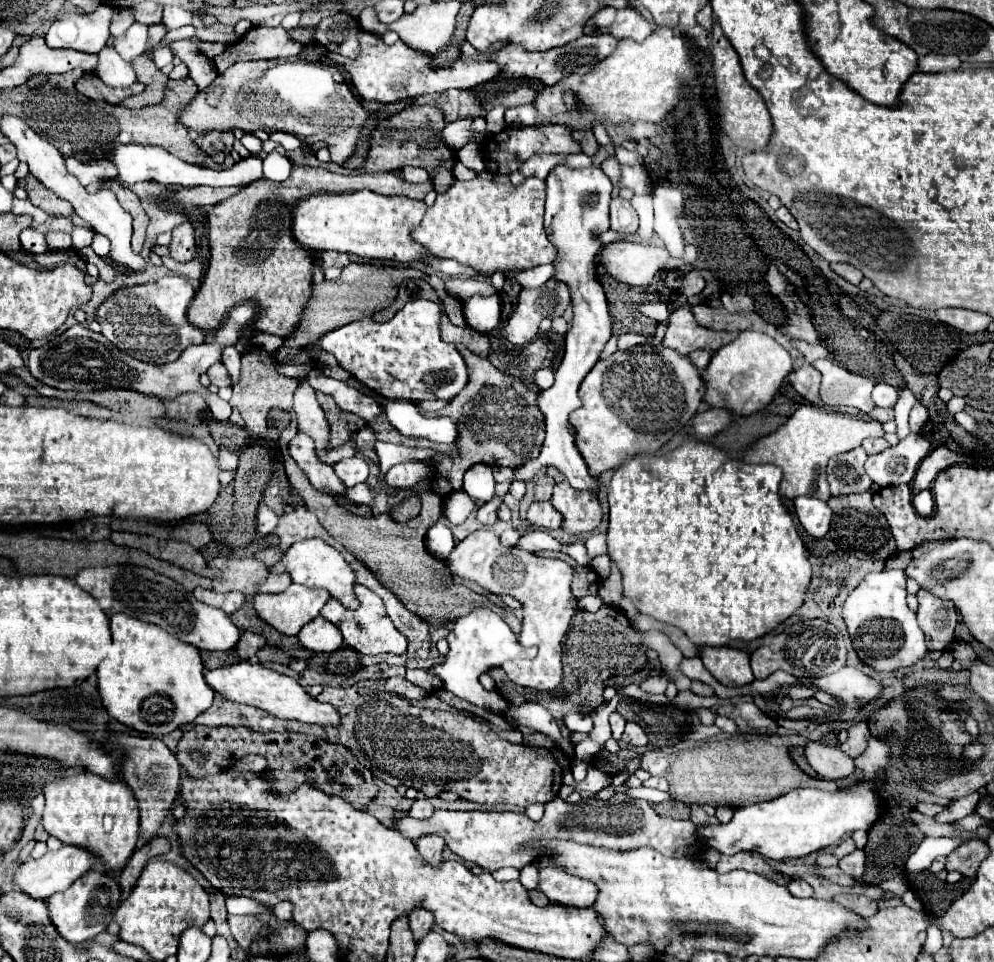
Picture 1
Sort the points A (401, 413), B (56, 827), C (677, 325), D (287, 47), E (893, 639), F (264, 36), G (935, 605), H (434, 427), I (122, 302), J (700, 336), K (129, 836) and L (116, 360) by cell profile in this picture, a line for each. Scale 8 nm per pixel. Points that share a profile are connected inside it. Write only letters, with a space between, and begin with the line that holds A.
A H
B K
C J
D F
E
G
I
L

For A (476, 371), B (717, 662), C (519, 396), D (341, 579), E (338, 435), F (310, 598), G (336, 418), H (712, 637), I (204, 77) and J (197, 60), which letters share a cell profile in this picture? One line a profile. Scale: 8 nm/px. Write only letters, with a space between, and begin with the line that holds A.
A C
B
D
E G
F
H
I J

